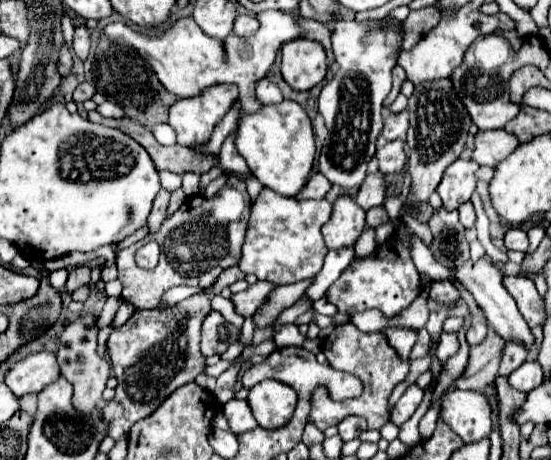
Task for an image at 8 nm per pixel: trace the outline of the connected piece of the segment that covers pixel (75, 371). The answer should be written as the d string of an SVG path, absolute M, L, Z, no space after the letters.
M88 313L88 315L80 315L76 321L72 321L60 337L58 365L60 365L62 375L74 387L72 403L74 403L74 409L78 409L78 413L82 417L92 415L92 411L102 405L102 393L104 393L106 381L110 377L110 365L96 355L96 335L98 335L96 317L92 313Z

